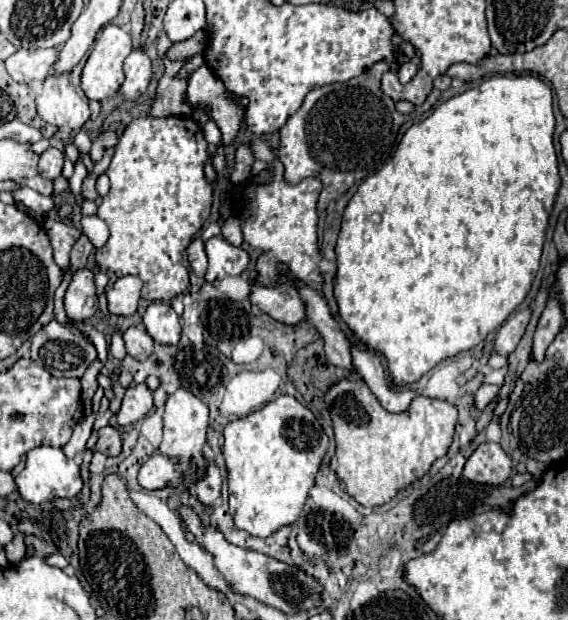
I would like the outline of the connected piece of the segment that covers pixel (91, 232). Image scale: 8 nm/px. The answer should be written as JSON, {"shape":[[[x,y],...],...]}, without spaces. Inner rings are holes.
{"shape":[[[97,215],[82,218],[82,232],[90,239],[95,249],[101,248],[109,238],[107,224]]]}

